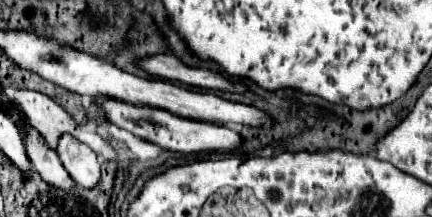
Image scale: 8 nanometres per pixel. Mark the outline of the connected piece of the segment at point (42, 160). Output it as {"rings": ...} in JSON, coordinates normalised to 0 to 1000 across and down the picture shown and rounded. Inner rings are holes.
{"rings":[[[65,590],[65,618],[51,618],[51,636],[60,664],[65,728],[79,765],[79,783],[93,802],[93,820],[102,820],[102,839],[111,839],[120,866],[171,876],[176,839],[148,783],[134,710],[106,673],[93,608],[83,590]]]}

